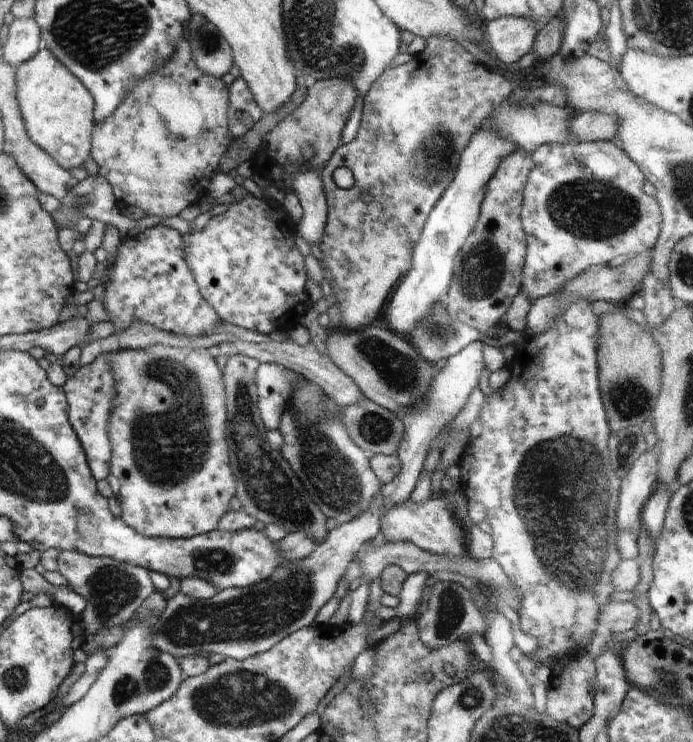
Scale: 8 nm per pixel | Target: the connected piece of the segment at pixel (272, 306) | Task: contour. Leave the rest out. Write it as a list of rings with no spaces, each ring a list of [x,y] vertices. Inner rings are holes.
[[[248,196],[246,200],[232,204],[222,216],[212,218],[202,231],[183,235],[186,263],[196,280],[200,295],[206,300],[207,304],[210,304],[214,308],[214,311],[220,316],[222,321],[262,334],[270,335],[271,332],[276,330],[289,333],[295,326],[301,324],[302,317],[308,312],[310,301],[306,290],[306,281],[309,277],[305,270],[305,257],[299,252],[294,242],[296,235],[298,235],[298,225],[286,213],[277,196],[260,199]]]

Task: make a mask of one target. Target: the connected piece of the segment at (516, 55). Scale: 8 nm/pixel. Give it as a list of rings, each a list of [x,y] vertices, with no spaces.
[[[502,16],[486,21],[485,48],[502,63],[518,63],[533,50],[539,28],[527,17]]]

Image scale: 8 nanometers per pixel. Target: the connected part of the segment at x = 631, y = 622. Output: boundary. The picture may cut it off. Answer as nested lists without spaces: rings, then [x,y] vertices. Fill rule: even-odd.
[[[622,601],[618,604],[610,602],[598,616],[598,632],[601,635],[608,635],[634,629],[638,624],[638,616],[640,616],[640,610],[632,602]]]

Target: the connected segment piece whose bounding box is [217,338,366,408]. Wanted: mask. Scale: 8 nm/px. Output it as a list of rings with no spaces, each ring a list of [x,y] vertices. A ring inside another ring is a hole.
[[[239,338],[231,339],[222,345],[217,345],[220,349],[220,355],[232,357],[233,355],[245,355],[254,358],[258,363],[275,363],[297,374],[300,374],[306,380],[316,384],[328,399],[336,402],[340,407],[346,408],[349,405],[359,404],[364,401],[366,396],[362,390],[344,373],[339,370],[328,356],[322,356],[315,346],[309,343],[307,346],[299,346],[290,339],[282,342],[264,342],[261,344],[252,344],[243,342]]]

